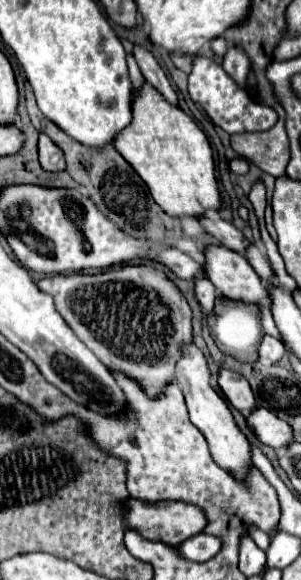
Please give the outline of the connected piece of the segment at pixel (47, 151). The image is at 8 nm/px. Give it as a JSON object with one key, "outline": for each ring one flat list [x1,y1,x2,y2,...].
{"outline":[[39,136,39,164,47,172,61,172,65,170,65,160,61,150,45,136]]}

